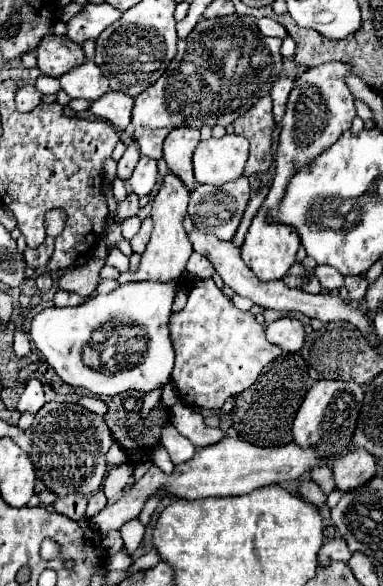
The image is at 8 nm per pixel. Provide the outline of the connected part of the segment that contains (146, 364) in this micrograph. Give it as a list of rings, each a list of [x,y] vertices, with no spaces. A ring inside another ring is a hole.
[[[183,278],[171,282],[127,282],[111,294],[97,294],[75,308],[47,308],[31,320],[31,338],[47,364],[69,386],[85,388],[97,396],[117,396],[125,392],[143,392],[163,388],[175,364],[175,352],[169,336],[171,304]],[[115,330],[115,372],[99,372],[83,362],[83,348],[93,332]]]

